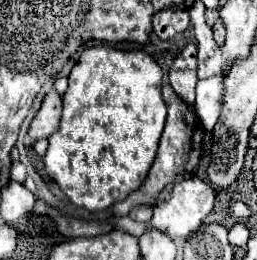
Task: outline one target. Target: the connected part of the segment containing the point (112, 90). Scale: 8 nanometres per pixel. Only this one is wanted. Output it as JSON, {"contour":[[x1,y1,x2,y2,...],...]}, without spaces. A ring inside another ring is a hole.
{"contour":[[91,46,81,54,69,74,69,88,63,94,63,116,59,128,49,136,49,148,43,156,47,174,75,206,89,212,101,212,139,190,155,160,165,124,167,106,161,96,161,82,163,70,145,52,123,52,109,46]]}

